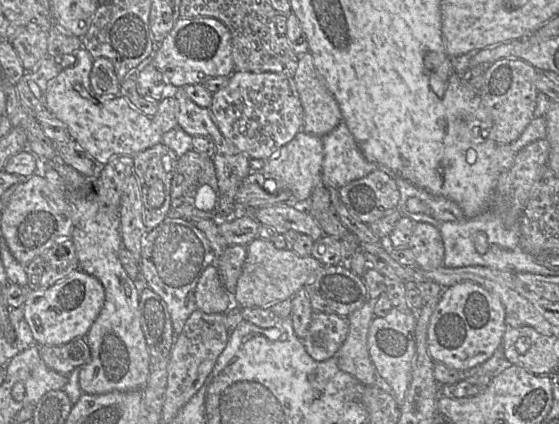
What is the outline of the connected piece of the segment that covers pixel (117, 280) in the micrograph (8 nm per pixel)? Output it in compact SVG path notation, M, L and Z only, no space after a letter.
M53 168L47 170L44 179L66 197L71 208L70 239L76 250L80 270L96 277L105 290L103 307L85 336L91 358L79 368L79 385L84 393L93 395L143 390L149 378L150 354L141 327L139 284L128 276L118 257L122 247L119 213L103 205L95 191L85 196L70 194L63 179Z

